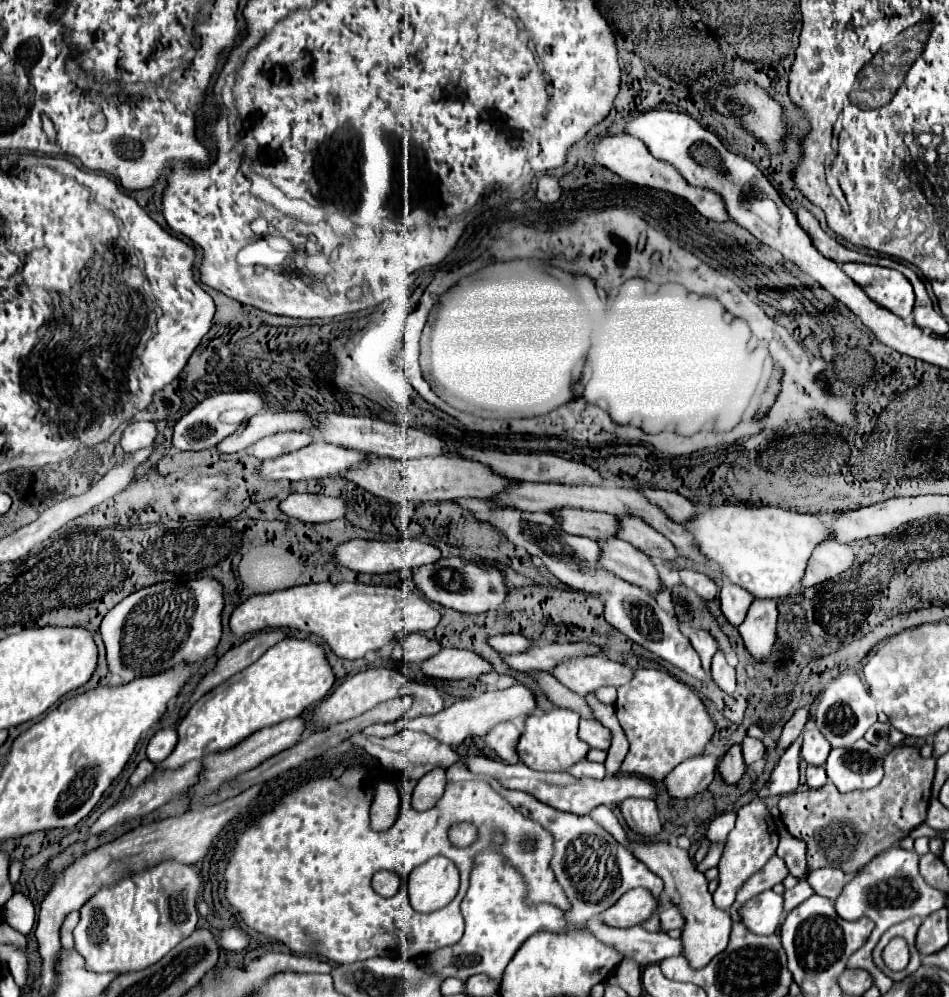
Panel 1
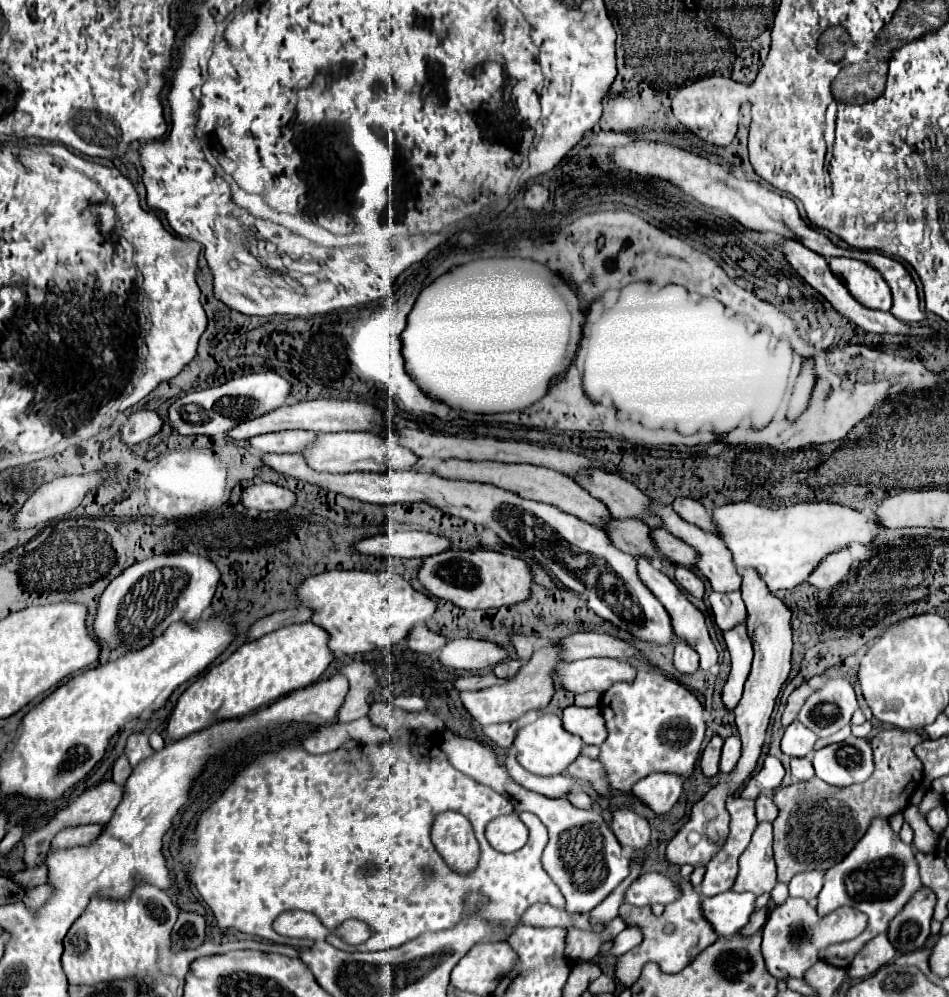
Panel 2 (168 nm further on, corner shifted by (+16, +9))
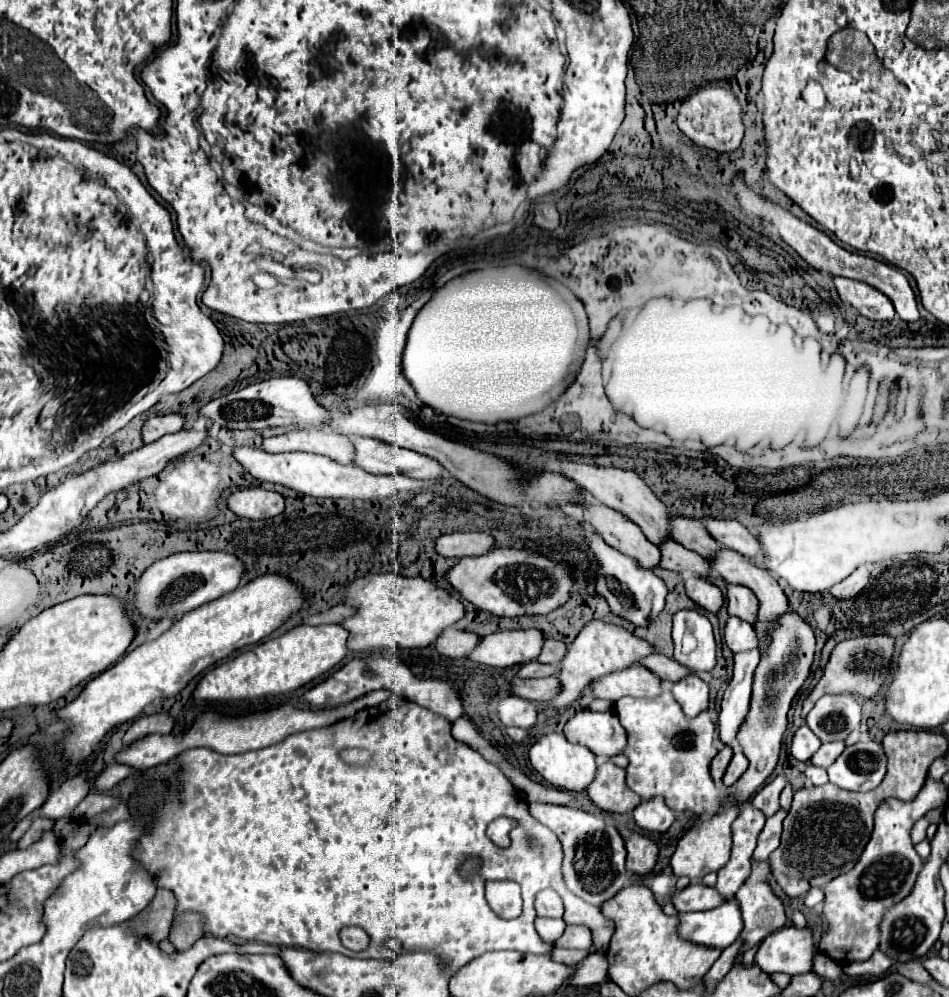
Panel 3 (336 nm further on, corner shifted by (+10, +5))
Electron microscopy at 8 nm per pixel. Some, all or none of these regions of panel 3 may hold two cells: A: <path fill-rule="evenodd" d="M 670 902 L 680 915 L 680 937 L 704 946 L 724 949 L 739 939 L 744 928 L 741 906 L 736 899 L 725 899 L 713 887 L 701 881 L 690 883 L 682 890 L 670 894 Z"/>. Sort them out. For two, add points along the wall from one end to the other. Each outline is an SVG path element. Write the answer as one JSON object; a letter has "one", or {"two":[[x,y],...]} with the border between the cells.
{"A":{"two":[[725,900],[709,909],[679,914]]}}

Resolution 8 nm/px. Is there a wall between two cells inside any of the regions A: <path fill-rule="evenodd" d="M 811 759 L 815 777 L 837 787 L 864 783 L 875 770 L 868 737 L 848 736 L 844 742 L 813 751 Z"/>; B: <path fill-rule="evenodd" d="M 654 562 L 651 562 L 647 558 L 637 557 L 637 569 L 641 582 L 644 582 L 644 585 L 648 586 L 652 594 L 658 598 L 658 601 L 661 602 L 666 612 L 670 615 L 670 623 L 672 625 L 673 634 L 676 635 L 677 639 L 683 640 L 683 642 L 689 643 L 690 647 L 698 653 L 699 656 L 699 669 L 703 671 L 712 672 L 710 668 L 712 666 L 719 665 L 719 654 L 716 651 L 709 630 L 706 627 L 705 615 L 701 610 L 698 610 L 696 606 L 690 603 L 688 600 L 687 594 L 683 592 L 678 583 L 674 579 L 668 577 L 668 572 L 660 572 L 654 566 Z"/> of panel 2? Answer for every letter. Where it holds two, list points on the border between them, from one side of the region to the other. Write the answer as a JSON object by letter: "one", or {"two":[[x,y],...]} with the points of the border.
{"A":"one","B":"one"}

